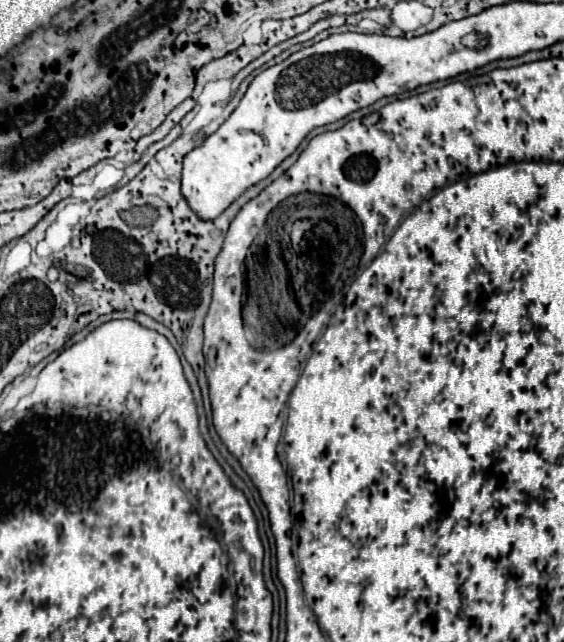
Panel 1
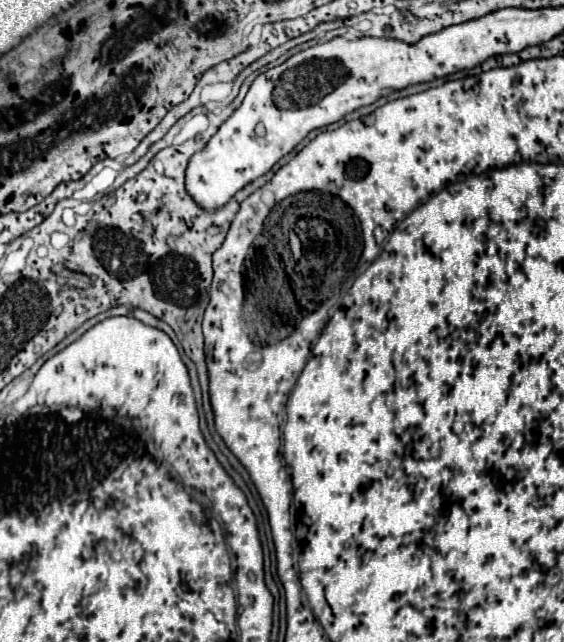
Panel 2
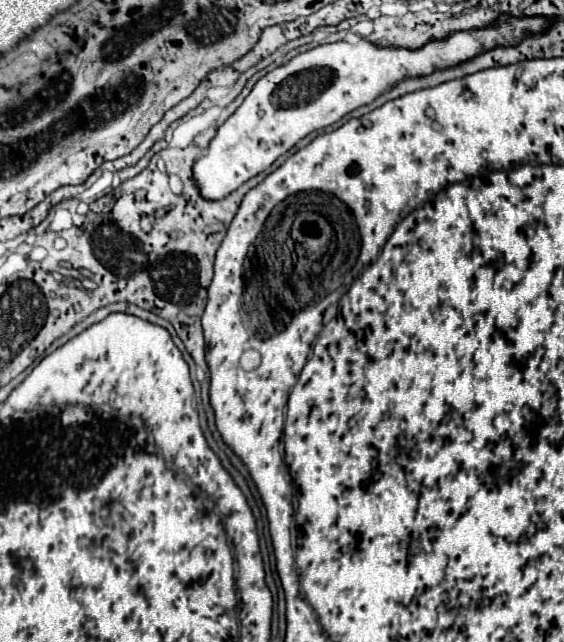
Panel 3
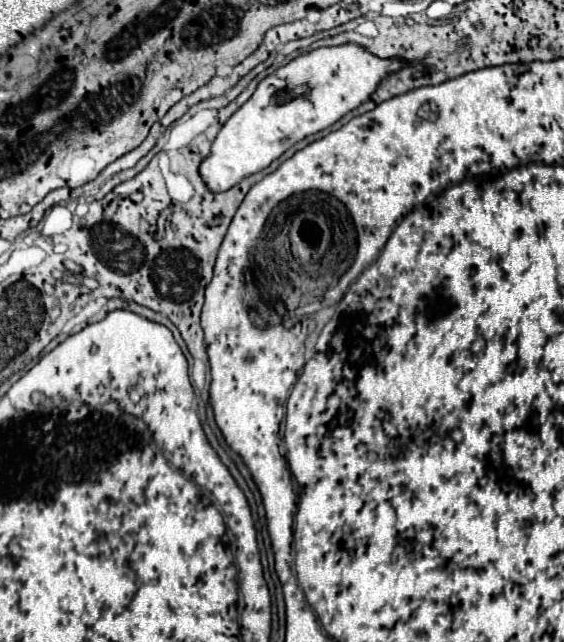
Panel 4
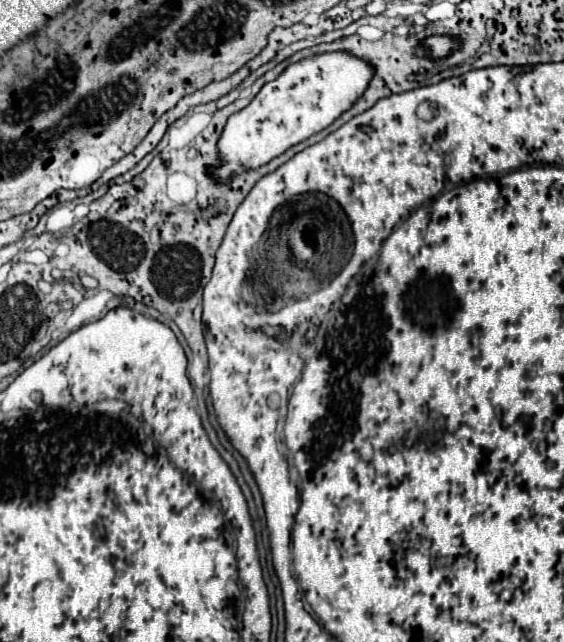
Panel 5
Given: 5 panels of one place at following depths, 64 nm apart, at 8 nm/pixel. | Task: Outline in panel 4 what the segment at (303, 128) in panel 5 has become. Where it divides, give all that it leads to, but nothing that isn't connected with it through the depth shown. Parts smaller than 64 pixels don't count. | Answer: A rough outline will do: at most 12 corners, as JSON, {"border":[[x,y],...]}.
{"border":[[356,44],[266,76],[218,132],[212,192],[332,126],[402,64]]}

